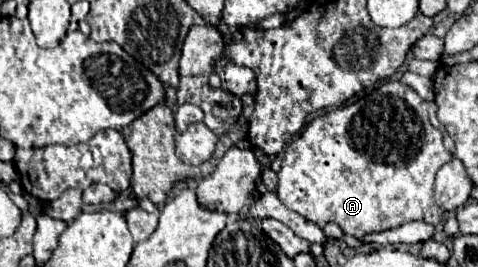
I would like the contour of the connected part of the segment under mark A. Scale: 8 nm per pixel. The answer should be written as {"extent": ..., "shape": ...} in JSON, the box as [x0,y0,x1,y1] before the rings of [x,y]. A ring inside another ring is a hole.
{"extent":[276,81,452,239],"shape":[[[384,81],[364,99],[312,119],[284,151],[276,189],[276,193],[280,191],[280,201],[318,227],[334,221],[344,233],[358,239],[406,221],[438,225],[444,211],[432,197],[434,177],[452,155],[444,149],[442,133],[428,121],[426,107],[426,101],[420,101],[410,87],[400,85],[400,81]]]}

